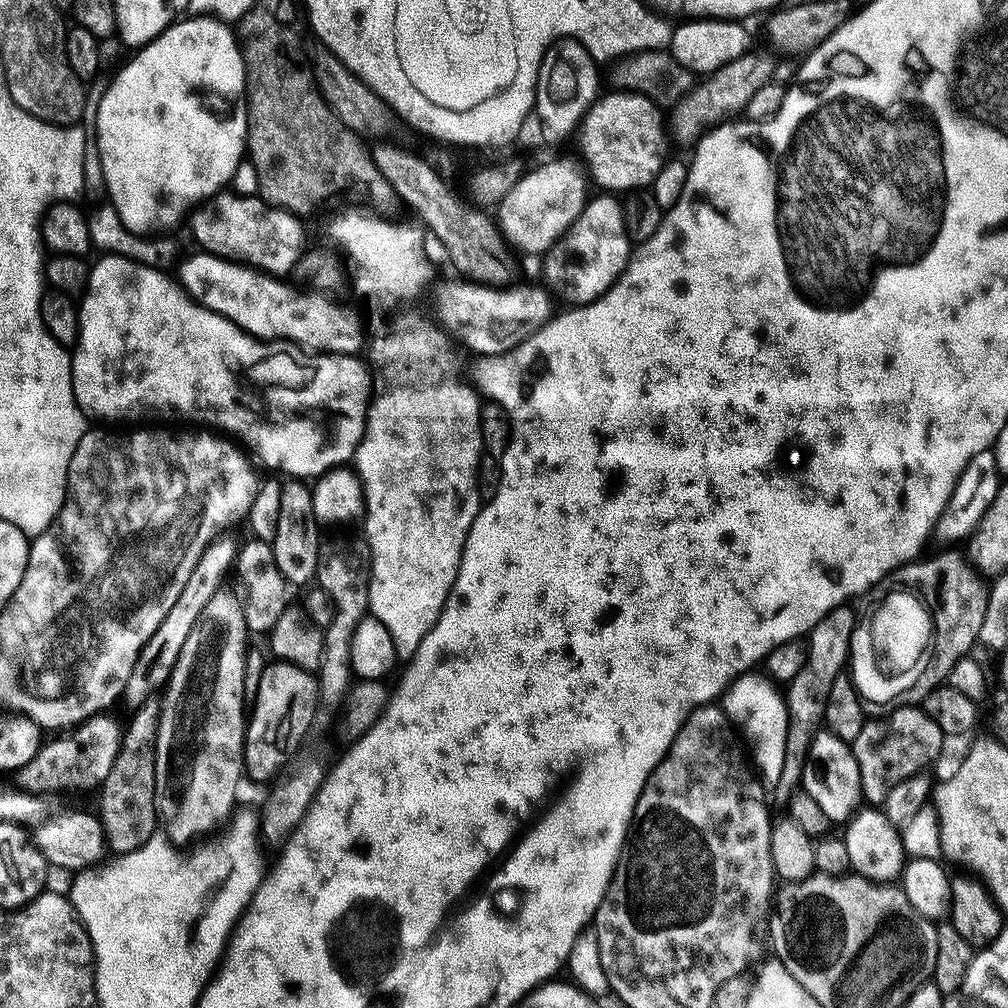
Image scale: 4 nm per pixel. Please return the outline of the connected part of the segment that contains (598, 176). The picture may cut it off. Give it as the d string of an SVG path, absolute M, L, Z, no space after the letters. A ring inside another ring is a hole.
M605 91L599 99L594 101L579 124L578 137L580 136L581 156L579 159L591 183L595 187L596 184L600 187L597 189L608 194L621 194L620 192L631 194L637 190L647 189L658 174L658 170L666 163L664 147L670 144L670 136L666 131L665 113L660 113L663 112L661 105L655 104L653 100L637 92L611 91L608 93Z

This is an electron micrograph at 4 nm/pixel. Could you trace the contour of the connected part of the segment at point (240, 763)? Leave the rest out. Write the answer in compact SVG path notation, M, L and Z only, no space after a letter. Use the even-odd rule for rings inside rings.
M218 591L214 594L214 598L210 598L210 602L206 602L204 615L200 617L194 630L190 630L190 638L186 638L186 643L182 646L182 654L178 654L178 662L162 688L158 738L156 739L154 802L163 831L177 846L185 846L184 844L206 835L207 832L215 833L231 817L237 807L236 791L240 788L240 776L242 780L245 775L244 679L250 633L244 617L244 601L235 591L233 592Z

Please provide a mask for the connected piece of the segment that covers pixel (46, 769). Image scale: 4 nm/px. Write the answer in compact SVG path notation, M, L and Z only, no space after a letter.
M97 714L83 720L71 729L70 734L60 734L57 740L41 743L36 756L22 766L14 776L15 783L25 790L48 790L44 788L92 788L99 789L104 783L114 758L118 758L122 724L112 714Z

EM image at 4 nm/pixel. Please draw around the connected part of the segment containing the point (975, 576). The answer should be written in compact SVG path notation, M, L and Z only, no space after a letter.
M940 552L929 560L920 558L913 563L903 564L894 573L894 580L900 583L897 585L912 589L915 593L923 593L928 604L931 604L932 615L936 618L935 656L927 668L922 668L914 688L914 698L919 698L921 702L937 686L947 681L950 666L954 666L954 662L969 655L973 651L972 647L977 647L982 630L982 618L986 618L989 585L975 567L963 555L961 556L956 552Z

